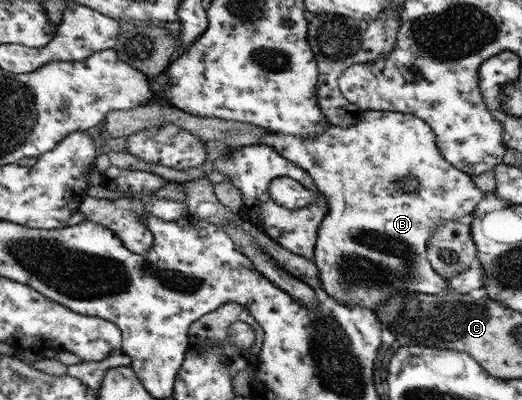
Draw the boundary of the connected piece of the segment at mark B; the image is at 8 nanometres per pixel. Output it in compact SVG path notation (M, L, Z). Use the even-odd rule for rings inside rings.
M367 111L363 112L362 119L358 119L358 123L350 124L350 127L339 127L332 125L331 129L326 131L324 135L318 135L316 139L304 139L304 137L296 137L294 135L284 135L275 132L266 133L266 137L258 144L263 144L274 148L284 160L292 162L292 164L304 168L307 174L314 179L314 184L320 192L325 193L328 198L327 215L323 219L318 231L318 241L315 243L315 257L313 263L319 269L319 280L321 281L321 289L319 292L323 294L335 296L339 300L340 305L352 307L358 305L360 307L371 309L372 311L379 309L385 301L395 293L401 291L414 291L428 295L436 295L448 293L450 280L436 272L432 267L431 261L427 257L427 246L430 244L432 230L440 225L442 221L456 221L462 219L465 215L470 214L480 202L483 201L484 192L475 183L473 176L468 172L456 169L455 165L444 160L443 153L440 152L438 139L434 129L426 121L419 119L419 116L400 113L396 111ZM402 178L416 178L418 182L418 190L416 192L404 192L402 189Z

